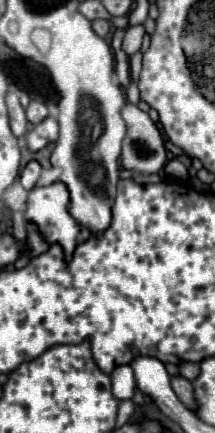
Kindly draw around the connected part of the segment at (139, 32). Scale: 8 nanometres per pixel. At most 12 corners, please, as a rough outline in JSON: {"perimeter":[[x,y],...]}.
{"perimeter":[[131,26],[123,50],[133,56],[141,48],[145,26]]}

